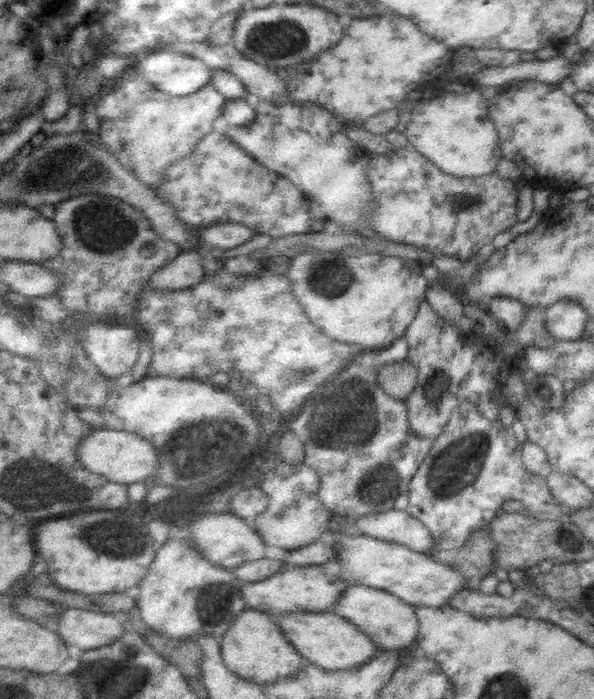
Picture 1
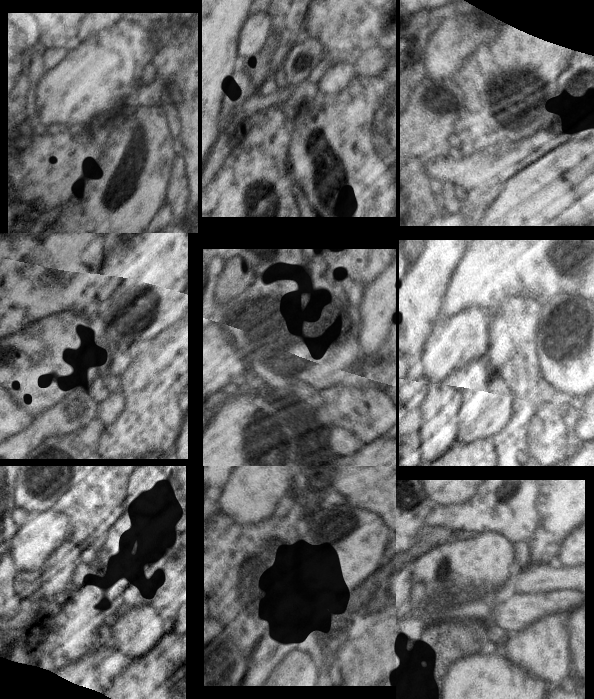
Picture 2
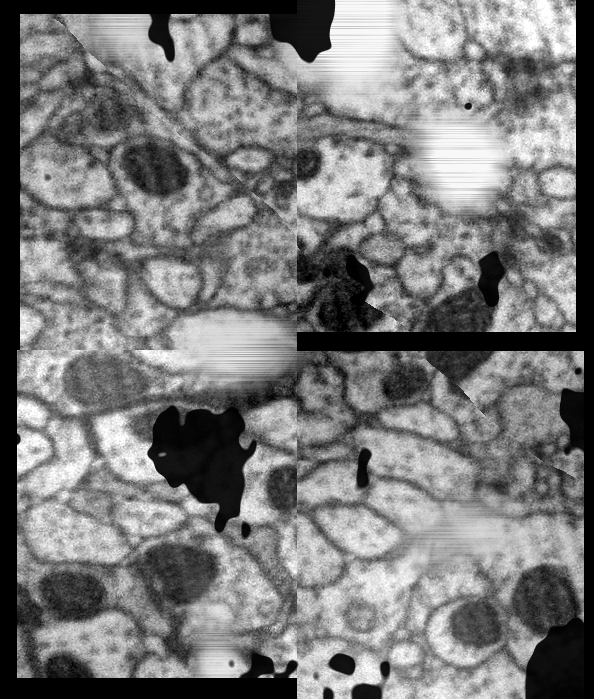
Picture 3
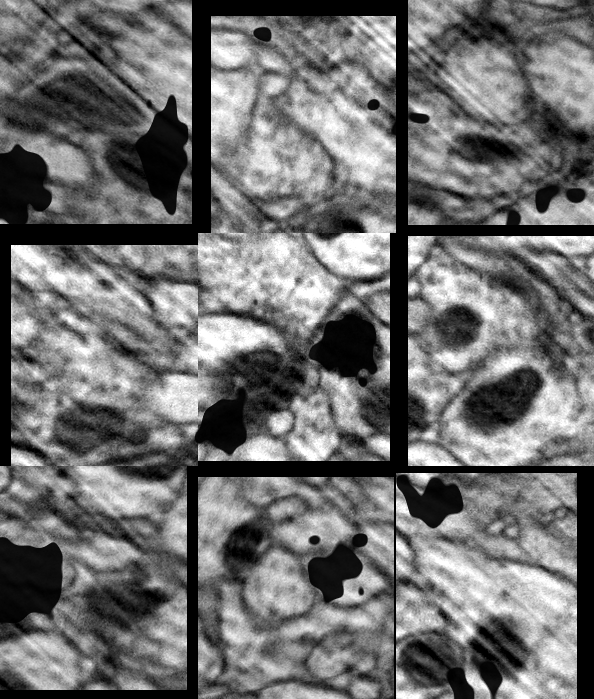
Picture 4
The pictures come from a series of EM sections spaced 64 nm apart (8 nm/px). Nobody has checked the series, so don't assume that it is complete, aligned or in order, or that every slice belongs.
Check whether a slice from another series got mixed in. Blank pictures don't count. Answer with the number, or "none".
none

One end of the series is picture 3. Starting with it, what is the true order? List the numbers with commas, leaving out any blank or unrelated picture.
3, 1, 4, 2

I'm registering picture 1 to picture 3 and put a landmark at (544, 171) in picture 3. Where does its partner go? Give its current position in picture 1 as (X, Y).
(551, 302)

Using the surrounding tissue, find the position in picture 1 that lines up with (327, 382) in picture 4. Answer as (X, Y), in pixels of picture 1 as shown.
(315, 461)

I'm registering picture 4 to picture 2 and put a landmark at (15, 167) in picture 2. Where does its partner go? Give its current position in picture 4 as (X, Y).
(472, 36)

